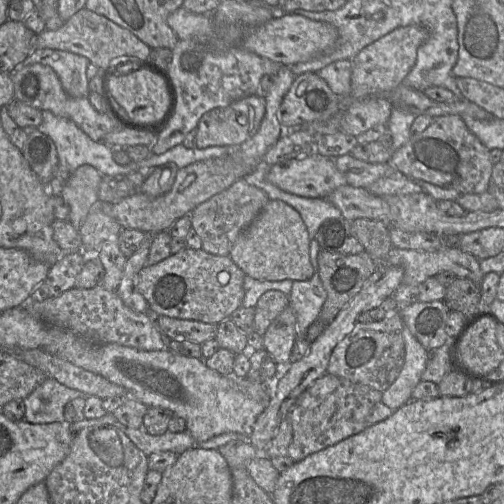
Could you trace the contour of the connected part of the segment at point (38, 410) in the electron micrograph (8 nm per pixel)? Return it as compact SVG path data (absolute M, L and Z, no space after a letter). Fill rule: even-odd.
M45 378L24 400L23 420L31 424L47 424L65 421L65 404L75 398L87 396L83 392L70 389L53 378Z

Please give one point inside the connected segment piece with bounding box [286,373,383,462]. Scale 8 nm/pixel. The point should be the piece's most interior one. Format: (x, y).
(332, 408)

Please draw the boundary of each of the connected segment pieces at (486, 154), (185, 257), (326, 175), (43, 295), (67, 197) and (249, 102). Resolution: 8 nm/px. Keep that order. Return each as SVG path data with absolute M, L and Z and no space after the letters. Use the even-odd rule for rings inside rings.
M459 115L434 117L427 129L411 136L407 143L392 152L388 163L414 181L428 182L442 188L453 189L461 195L481 194L487 191L494 166L490 161L490 150L467 128Z
M186 248L155 265L143 267L138 274L137 288L148 303L148 311L157 316L218 325L230 319L232 313L242 306L245 277L230 256Z
M311 154L270 165L266 180L281 190L305 198L326 198L338 187L347 185L346 178L337 169L335 159Z
M82 252L63 253L60 259L49 268L46 277L31 293L29 300L44 301L74 288L76 278L88 256L90 255Z
M82 165L74 170L67 179L61 197L68 204L68 221L80 228L90 212L100 203L99 186L103 176L91 165Z
M254 94L204 113L196 127L196 147L241 145L258 131L265 111L265 97Z

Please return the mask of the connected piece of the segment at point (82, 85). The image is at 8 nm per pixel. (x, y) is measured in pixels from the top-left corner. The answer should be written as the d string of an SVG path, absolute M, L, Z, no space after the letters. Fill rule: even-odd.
M42 48L34 49L20 65L35 63L51 67L69 96L88 97L90 91L86 69L90 61L86 57L69 51Z

